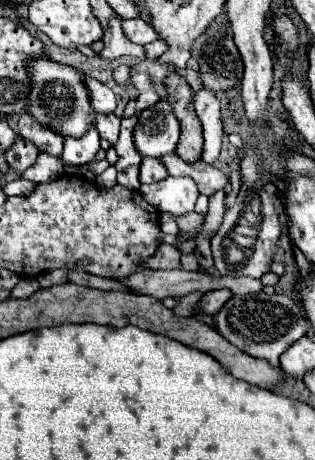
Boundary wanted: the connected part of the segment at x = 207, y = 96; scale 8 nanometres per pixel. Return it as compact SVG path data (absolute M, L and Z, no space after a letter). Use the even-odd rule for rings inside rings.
M201 88L199 92L193 94L193 104L195 112L203 124L203 136L205 136L205 146L203 146L203 160L213 164L215 158L221 152L221 136L223 136L223 126L221 126L221 102L213 92L207 88Z

